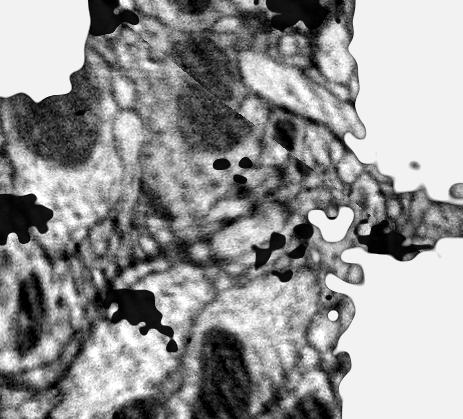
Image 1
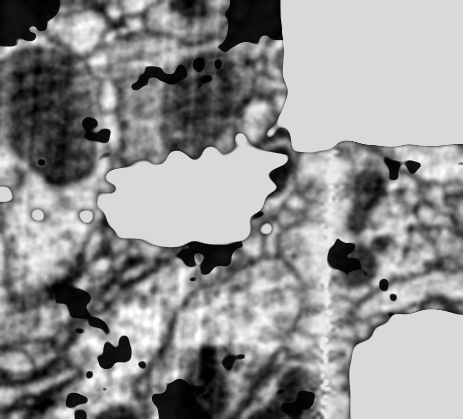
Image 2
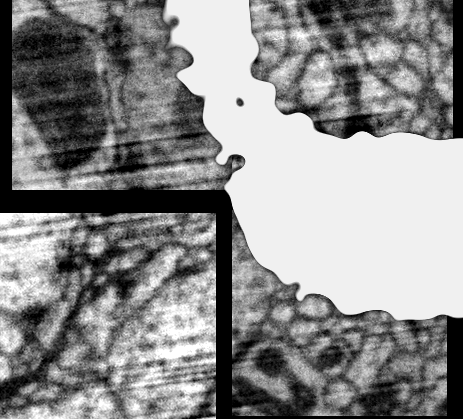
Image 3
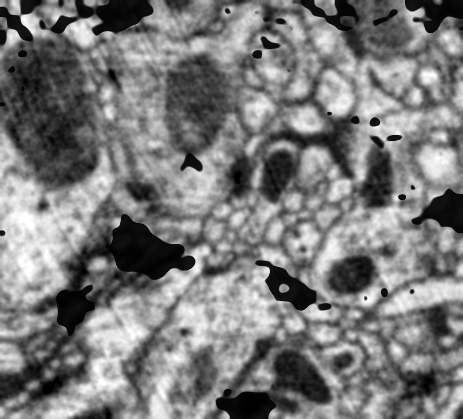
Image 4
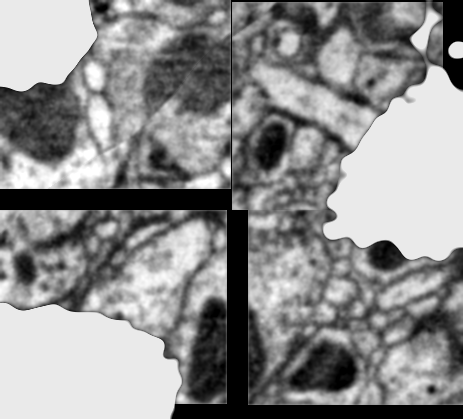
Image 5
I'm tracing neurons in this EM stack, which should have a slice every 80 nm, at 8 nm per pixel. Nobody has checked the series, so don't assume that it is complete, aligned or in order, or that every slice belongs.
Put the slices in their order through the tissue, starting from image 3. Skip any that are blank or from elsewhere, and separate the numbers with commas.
3, 4, 2, 5, 1

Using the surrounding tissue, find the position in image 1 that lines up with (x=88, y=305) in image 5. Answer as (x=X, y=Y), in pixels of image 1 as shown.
(x=89, y=349)

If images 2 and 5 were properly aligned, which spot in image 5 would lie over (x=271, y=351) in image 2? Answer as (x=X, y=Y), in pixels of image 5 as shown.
(x=301, y=315)

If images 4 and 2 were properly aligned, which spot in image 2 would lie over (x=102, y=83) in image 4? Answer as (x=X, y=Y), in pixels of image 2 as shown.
(x=100, y=91)

